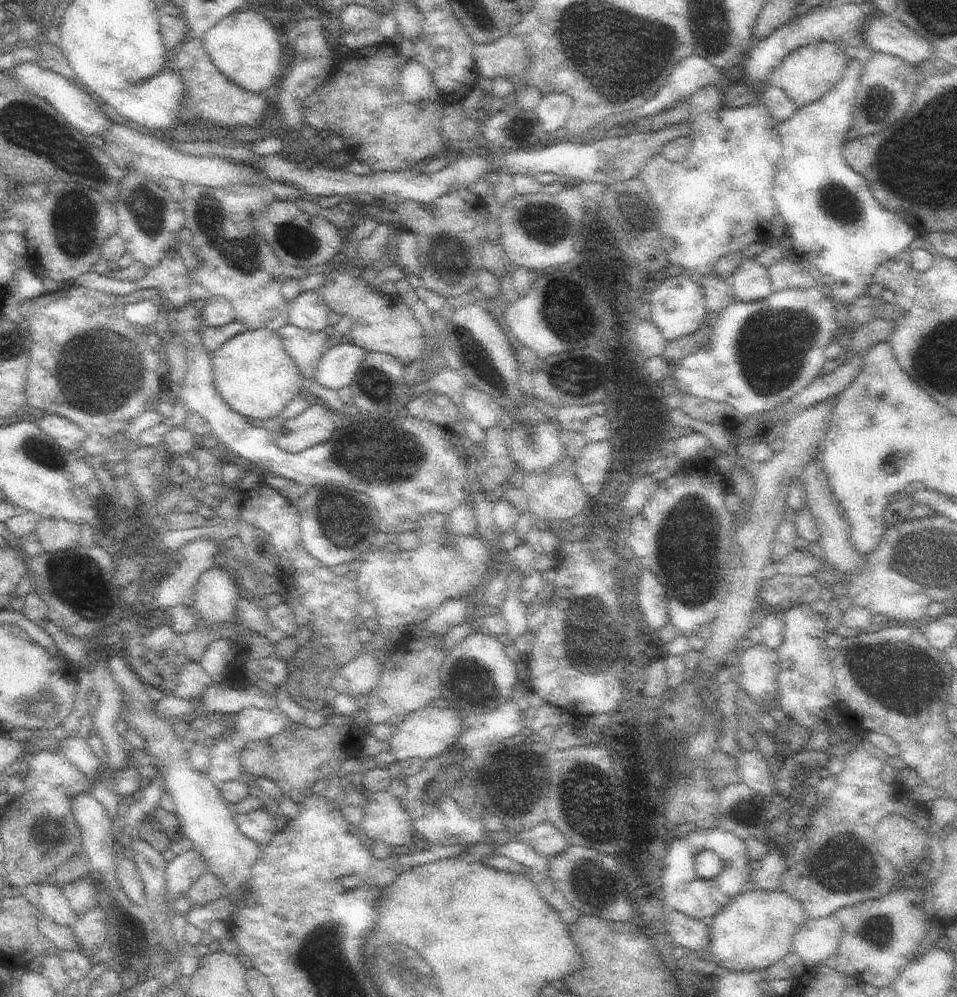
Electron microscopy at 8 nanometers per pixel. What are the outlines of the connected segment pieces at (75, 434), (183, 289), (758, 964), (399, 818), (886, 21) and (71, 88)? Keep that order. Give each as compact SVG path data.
M47 414L41 418L39 422L39 428L51 436L57 446L65 448L67 452L75 452L75 450L81 450L85 438L89 436L85 430L81 430L75 422L59 416L59 414Z
M171 250L137 284L139 284L139 288L155 288L167 300L167 306L171 310L179 310L191 302L189 274L191 274L191 270L185 268L179 252Z
M783 890L773 892L741 892L733 904L723 908L711 926L711 954L717 958L715 970L735 970L735 972L761 972L777 964L783 956L793 952L795 934L809 922L809 914L797 898Z
M387 790L365 796L365 818L361 824L361 832L367 834L369 842L383 842L389 848L407 846L417 836L413 828L413 820L409 812L401 806L401 802Z
M877 12L877 16L865 22L863 40L867 48L873 52L883 52L901 58L919 70L919 64L935 58L935 46L907 28L897 16L885 16Z
M25 62L25 64L19 64L11 70L11 76L27 90L27 92L33 92L37 94L39 98L47 100L69 124L73 124L77 130L83 132L83 136L101 136L105 134L105 130L109 128L109 120L107 116L103 114L103 108L99 104L97 98L93 98L81 84L75 84L71 80L67 80L65 76L53 72L53 70L47 70L47 68L41 68L37 62Z

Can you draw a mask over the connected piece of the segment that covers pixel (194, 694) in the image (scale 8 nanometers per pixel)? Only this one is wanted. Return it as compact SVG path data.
M189 662L183 666L181 676L179 676L179 684L173 692L173 696L189 700L189 702L201 702L205 690L213 684L213 678L209 676L209 672L199 664L199 662Z

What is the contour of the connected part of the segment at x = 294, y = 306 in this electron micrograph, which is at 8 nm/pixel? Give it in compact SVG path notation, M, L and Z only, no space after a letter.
M303 292L289 304L289 324L311 334L329 326L329 314L331 310L319 292Z

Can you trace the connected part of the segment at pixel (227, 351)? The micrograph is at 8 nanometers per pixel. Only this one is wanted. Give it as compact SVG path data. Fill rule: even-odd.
M257 328L253 332L247 330L245 334L231 338L213 352L211 364L213 384L219 396L231 410L247 420L273 420L281 416L287 404L305 386L297 364L289 352L285 352L281 336L269 328Z

